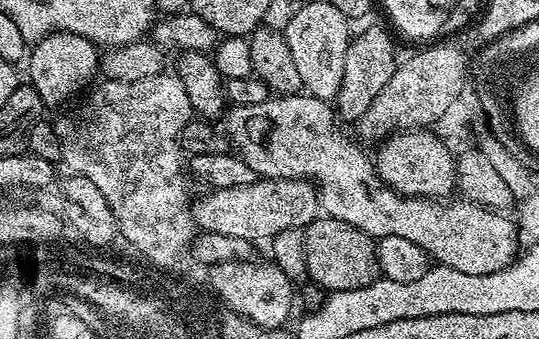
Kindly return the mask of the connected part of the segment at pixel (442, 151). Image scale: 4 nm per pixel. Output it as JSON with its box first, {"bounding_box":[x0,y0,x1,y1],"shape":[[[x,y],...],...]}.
{"bounding_box":[375,128,458,199],"shape":[[[413,128],[390,133],[383,143],[376,146],[375,164],[377,173],[386,185],[406,197],[432,197],[445,199],[458,188],[455,154],[444,140],[428,128]]]}

